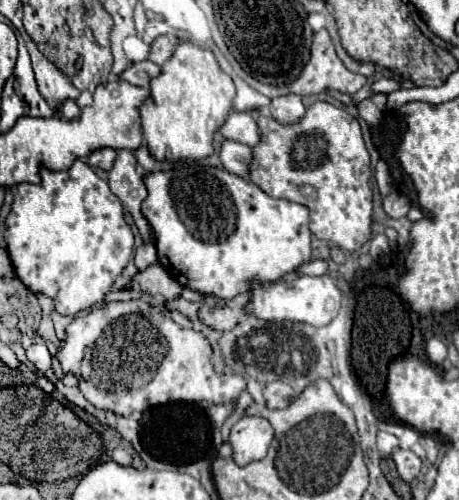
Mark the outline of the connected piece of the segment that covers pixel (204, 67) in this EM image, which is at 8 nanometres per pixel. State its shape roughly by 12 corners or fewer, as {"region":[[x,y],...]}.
{"region":[[179,42],[141,108],[149,154],[203,160],[235,84]]}

